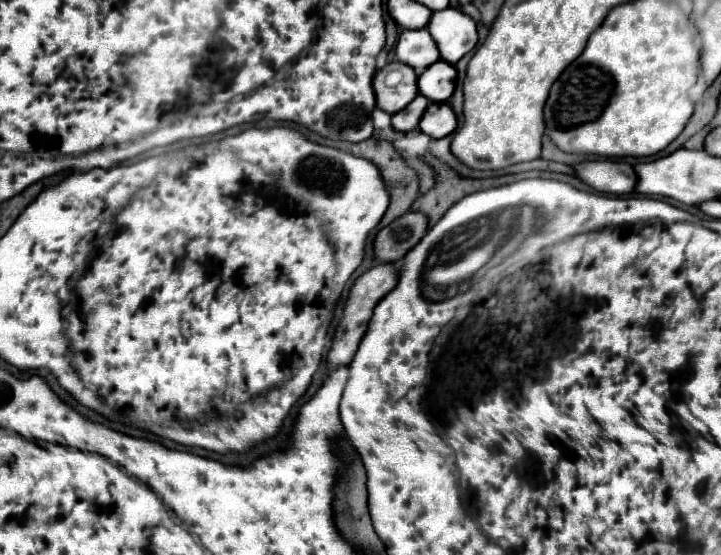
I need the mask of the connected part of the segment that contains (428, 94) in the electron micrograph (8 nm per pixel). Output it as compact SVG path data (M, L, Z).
M445 60L435 62L419 76L419 92L431 102L447 102L455 90L457 70Z

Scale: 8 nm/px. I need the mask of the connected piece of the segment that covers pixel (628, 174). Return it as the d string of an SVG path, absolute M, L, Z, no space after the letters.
M593 160L583 162L575 166L577 176L593 186L599 192L607 194L629 194L637 186L637 174L633 166L625 162L613 162L613 160Z

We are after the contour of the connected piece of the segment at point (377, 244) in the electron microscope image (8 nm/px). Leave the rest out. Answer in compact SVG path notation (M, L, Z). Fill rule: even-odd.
M407 212L381 228L373 240L373 256L379 262L401 260L427 232L427 216L421 212Z

